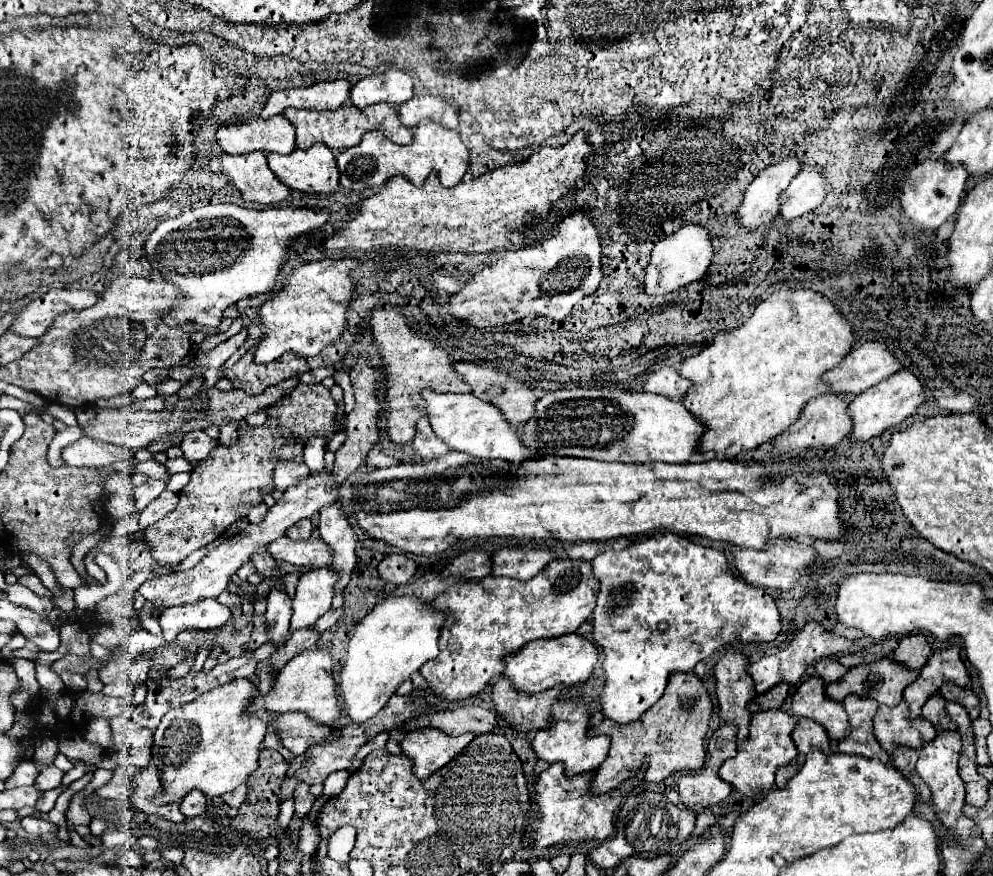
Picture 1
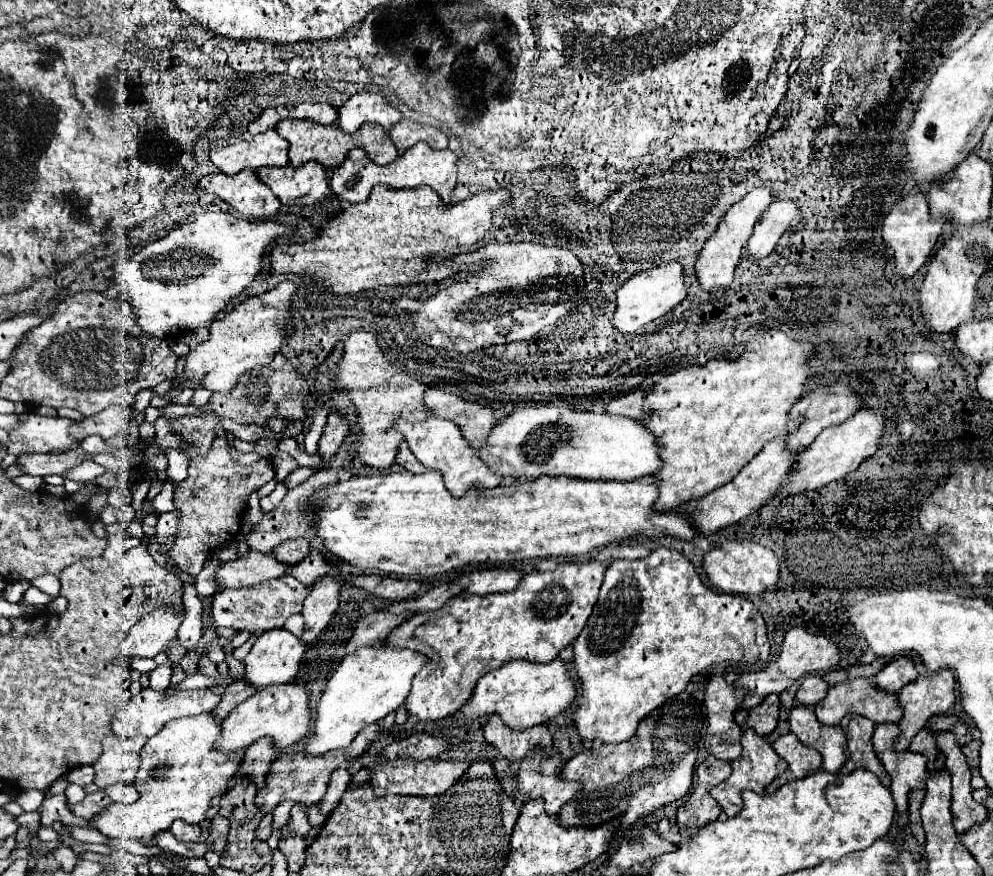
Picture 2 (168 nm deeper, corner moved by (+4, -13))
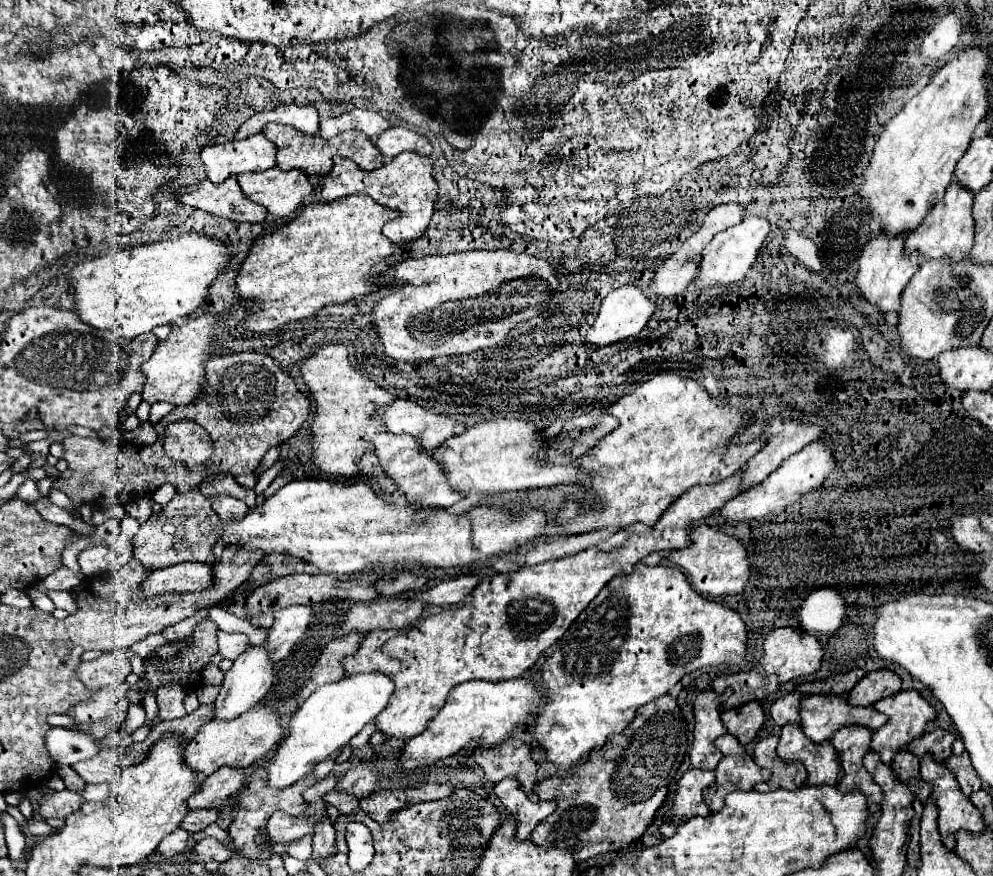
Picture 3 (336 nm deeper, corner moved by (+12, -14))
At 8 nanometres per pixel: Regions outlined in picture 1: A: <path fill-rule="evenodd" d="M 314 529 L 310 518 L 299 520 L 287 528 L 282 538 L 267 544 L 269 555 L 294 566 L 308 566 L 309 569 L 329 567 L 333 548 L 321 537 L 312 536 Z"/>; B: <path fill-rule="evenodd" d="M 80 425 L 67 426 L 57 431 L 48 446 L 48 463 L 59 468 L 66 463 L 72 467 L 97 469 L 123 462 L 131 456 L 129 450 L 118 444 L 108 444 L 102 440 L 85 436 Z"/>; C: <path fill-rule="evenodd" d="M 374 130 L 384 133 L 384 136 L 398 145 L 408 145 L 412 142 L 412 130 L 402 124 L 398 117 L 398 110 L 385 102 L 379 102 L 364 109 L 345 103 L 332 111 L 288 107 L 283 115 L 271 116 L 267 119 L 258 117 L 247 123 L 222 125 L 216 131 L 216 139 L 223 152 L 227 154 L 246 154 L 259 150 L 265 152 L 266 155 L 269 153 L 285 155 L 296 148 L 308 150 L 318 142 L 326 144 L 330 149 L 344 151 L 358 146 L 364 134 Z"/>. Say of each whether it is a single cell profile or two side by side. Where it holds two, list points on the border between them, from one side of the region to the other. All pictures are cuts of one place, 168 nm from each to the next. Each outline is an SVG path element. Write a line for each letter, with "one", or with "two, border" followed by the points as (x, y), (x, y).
A: two, border (285, 535), (292, 539), (306, 539), (311, 536)
B: two, border (84, 436), (69, 443), (61, 451), (60, 457), (64, 462)
C: two, border (283, 114), (294, 127), (295, 145), (297, 147)

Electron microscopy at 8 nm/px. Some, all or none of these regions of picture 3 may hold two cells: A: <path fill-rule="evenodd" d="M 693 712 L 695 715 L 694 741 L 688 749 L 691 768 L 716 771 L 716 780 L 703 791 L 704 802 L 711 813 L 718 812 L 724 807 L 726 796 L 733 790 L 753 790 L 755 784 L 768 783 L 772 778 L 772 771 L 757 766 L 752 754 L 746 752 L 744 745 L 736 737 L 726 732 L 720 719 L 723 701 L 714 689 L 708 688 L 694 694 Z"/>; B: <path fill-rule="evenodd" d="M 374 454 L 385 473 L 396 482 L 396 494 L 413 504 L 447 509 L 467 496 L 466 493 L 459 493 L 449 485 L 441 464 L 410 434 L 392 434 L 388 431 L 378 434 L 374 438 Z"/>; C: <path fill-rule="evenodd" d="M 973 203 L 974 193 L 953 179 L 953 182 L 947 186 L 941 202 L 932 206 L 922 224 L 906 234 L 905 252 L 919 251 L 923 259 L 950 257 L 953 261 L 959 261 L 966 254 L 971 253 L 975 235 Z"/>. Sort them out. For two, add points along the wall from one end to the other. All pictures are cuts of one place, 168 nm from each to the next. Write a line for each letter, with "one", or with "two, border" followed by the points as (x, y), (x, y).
A: two, border (727, 733), (720, 735), (714, 743), (722, 755), (715, 770)
B: one
C: one

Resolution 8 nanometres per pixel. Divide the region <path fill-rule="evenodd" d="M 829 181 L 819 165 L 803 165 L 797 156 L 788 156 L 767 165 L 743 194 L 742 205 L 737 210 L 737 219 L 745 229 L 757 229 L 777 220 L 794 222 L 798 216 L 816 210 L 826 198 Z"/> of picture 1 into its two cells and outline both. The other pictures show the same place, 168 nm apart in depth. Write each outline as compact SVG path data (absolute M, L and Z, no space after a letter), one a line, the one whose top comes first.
M788 156L767 165L743 194L742 205L737 210L737 219L745 229L757 229L762 225L780 220L781 194L790 181L800 173L803 162L797 156Z
M803 165L781 194L780 220L794 222L798 216L816 210L826 198L829 181L819 165Z

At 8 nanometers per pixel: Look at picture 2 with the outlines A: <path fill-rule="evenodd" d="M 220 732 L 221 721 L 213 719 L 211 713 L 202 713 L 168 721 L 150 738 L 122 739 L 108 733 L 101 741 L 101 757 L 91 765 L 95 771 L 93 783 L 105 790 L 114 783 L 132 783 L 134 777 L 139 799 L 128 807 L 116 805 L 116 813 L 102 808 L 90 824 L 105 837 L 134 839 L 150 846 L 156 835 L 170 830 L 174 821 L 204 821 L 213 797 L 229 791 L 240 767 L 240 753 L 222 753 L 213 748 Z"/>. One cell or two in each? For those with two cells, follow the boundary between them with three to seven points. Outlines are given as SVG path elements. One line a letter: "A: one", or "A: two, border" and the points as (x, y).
A: two, border (147, 738), (139, 750), (139, 763), (134, 776)

